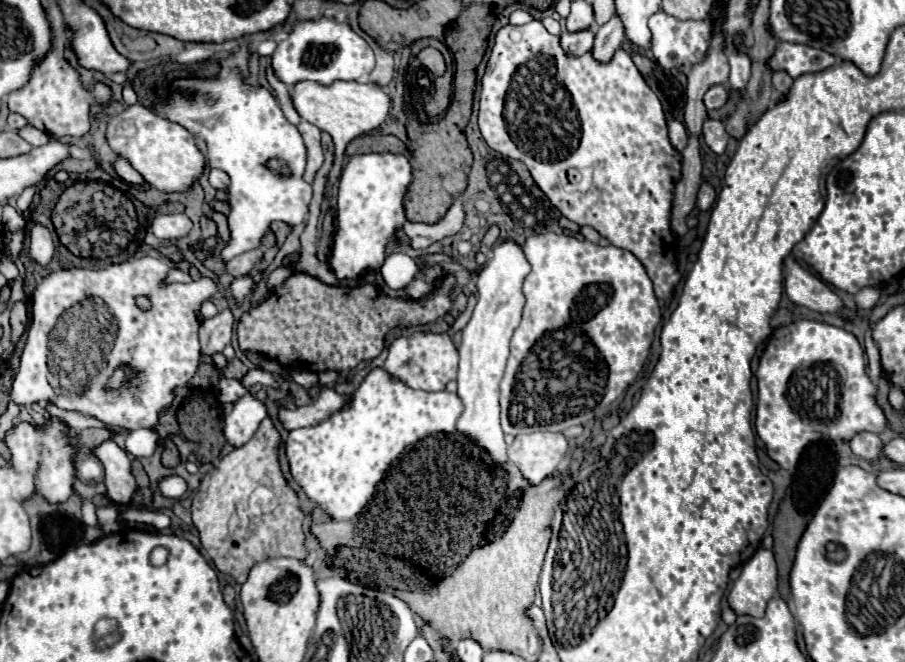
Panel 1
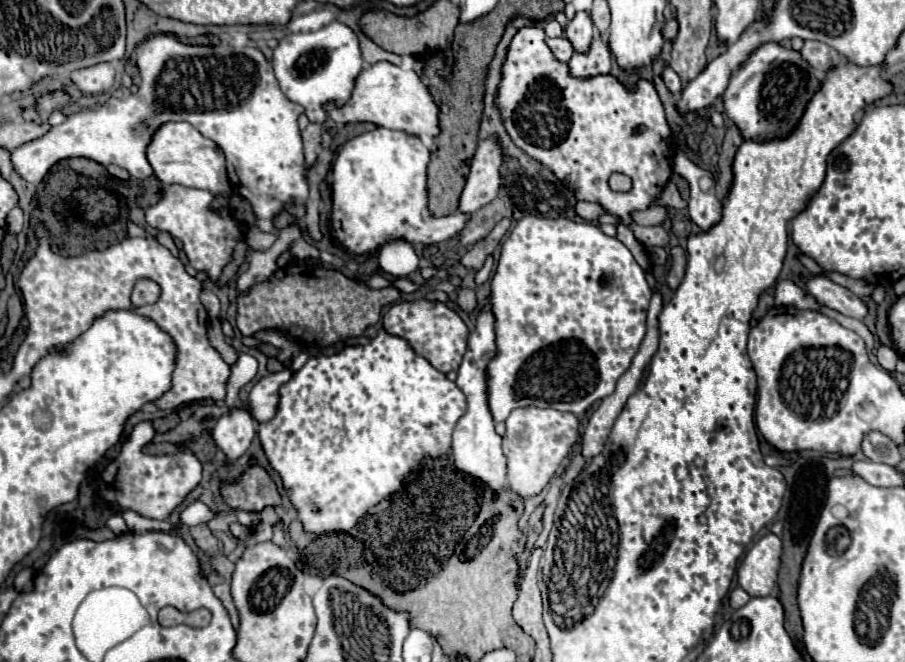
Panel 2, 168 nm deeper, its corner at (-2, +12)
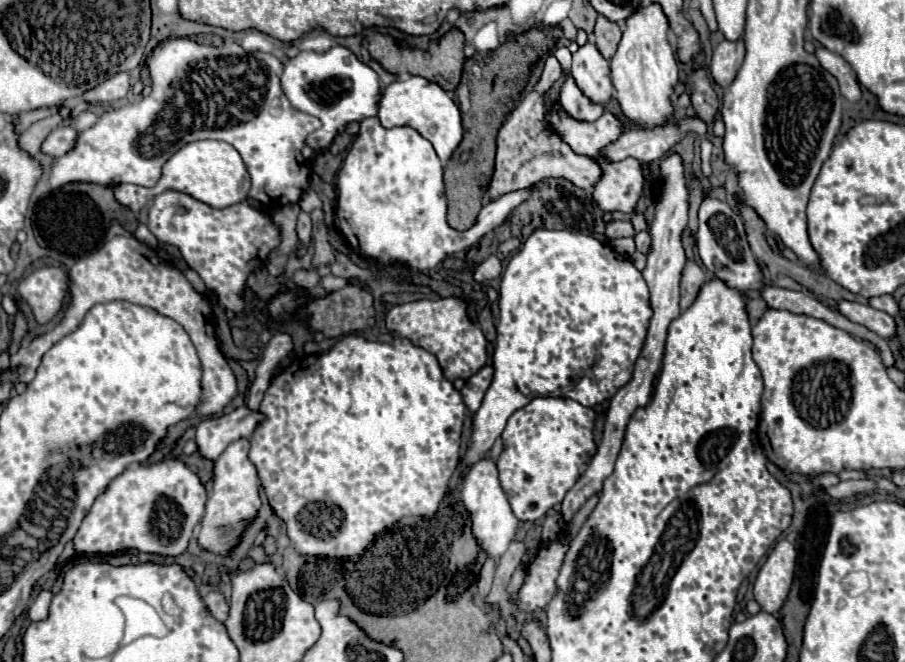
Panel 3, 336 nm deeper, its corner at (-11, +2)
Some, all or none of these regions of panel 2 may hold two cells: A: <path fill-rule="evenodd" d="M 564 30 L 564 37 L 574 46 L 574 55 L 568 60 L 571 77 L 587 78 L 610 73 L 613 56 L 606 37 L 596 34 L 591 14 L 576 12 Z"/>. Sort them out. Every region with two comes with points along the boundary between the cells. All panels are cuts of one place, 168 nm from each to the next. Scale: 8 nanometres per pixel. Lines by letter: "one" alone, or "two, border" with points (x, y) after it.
A: two, border (596, 34), (584, 52), (574, 51)

